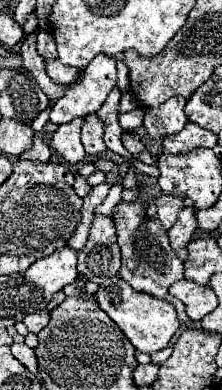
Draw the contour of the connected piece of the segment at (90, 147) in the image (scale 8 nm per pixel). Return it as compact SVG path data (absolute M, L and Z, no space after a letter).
M97 114L87 116L83 130L81 130L81 142L87 150L87 154L103 154L107 150L107 146L103 142L103 134L105 134L103 120Z

